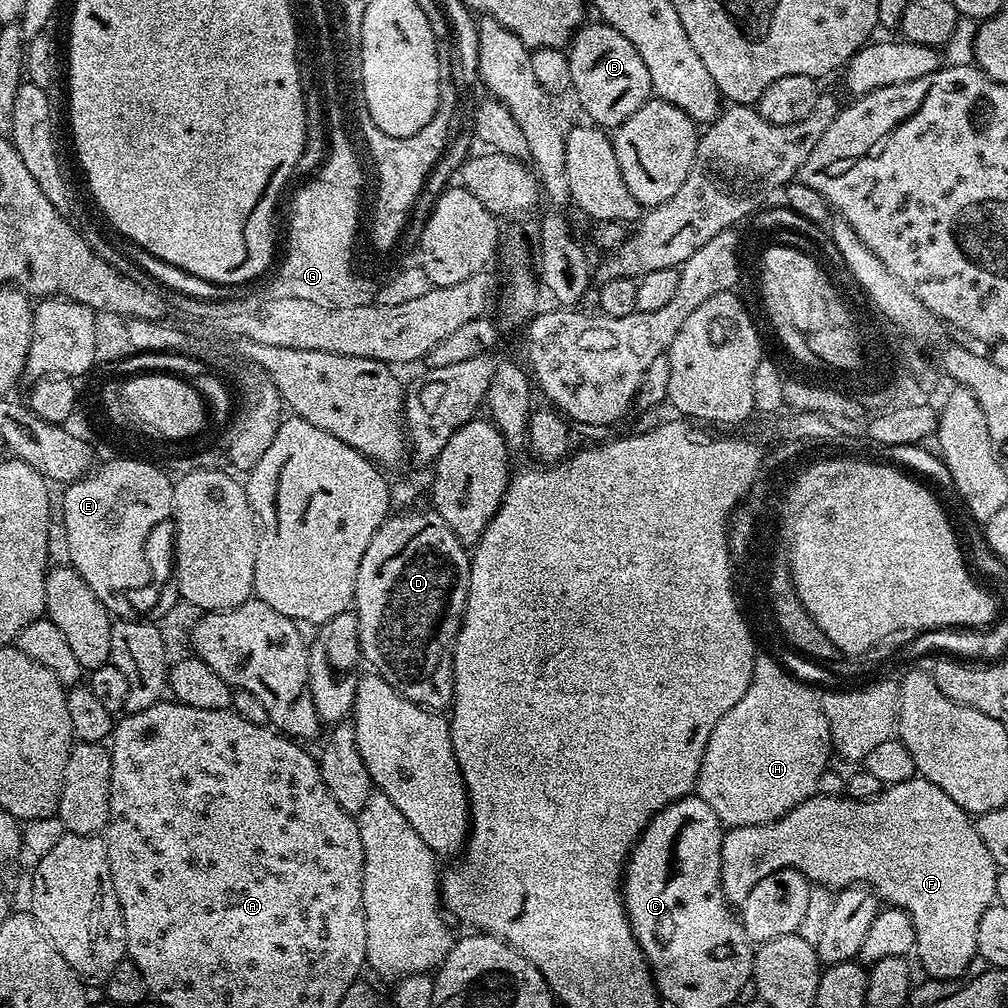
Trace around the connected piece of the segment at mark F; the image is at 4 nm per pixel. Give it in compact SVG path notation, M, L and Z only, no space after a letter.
M913 778L887 785L872 800L850 800L843 795L813 794L782 818L758 826L738 826L724 832L720 851L720 881L729 905L738 906L770 874L793 868L813 885L829 890L863 884L881 901L901 908L910 918L916 935L914 956L932 976L952 980L974 960L978 922L991 904L996 903L998 865L986 841L976 833L973 817L934 782Z

